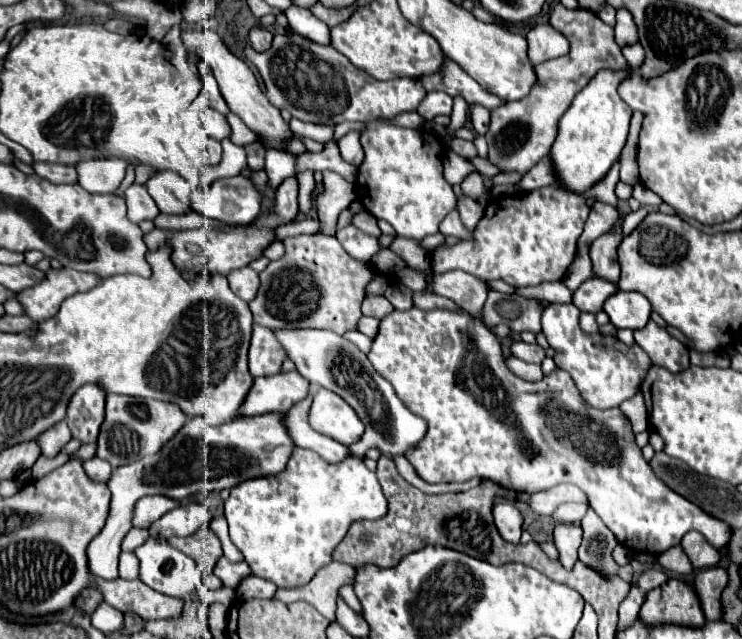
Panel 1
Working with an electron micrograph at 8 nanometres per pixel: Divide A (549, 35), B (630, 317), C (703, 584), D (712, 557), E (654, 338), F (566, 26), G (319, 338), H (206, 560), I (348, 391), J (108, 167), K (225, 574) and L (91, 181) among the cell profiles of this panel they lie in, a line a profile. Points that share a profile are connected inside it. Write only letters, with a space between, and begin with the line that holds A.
A
B
C
D
E
F
G I
H
J L
K

